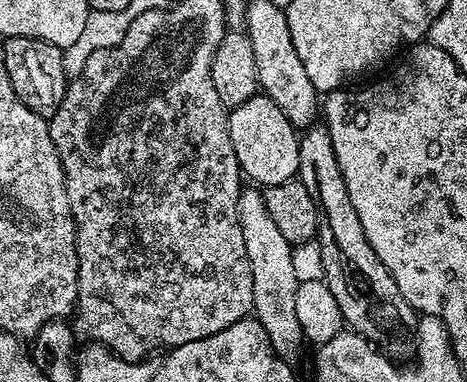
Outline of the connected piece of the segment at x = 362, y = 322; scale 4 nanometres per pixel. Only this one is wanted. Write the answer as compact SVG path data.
M312 125L299 137L299 182L309 189L313 201L319 207L319 233L317 242L321 249L323 279L328 289L337 297L337 305L343 314L343 322L350 330L374 343L392 357L399 357L407 338L417 331L417 313L401 297L397 281L381 265L373 245L361 229L361 217L349 201L349 189L345 189L345 177L341 177L341 165L333 153L333 141L326 126Z

